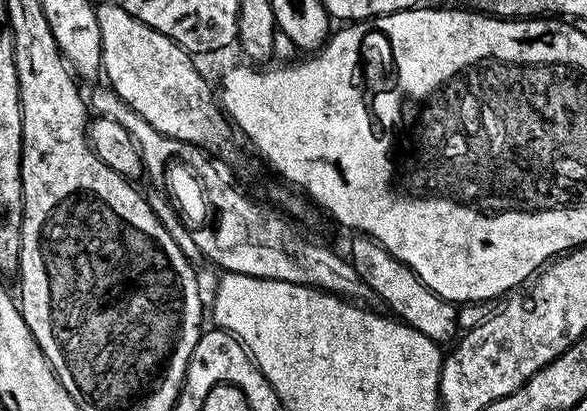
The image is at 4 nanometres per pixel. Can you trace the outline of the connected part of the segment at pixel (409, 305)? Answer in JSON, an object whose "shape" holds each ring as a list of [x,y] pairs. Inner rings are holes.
{"shape":[[[357,235],[353,237],[351,243],[351,254],[349,254],[349,260],[357,269],[360,277],[365,280],[371,289],[377,293],[377,295],[384,301],[384,304],[392,311],[402,322],[408,324],[409,327],[418,329],[424,336],[431,337],[438,345],[445,345],[445,342],[452,342],[459,333],[457,331],[457,313],[456,306],[447,302],[445,299],[441,299],[433,291],[429,291],[425,285],[421,282],[416,274],[405,263],[399,262],[393,255],[387,253],[380,245],[374,242],[369,236]]]}

